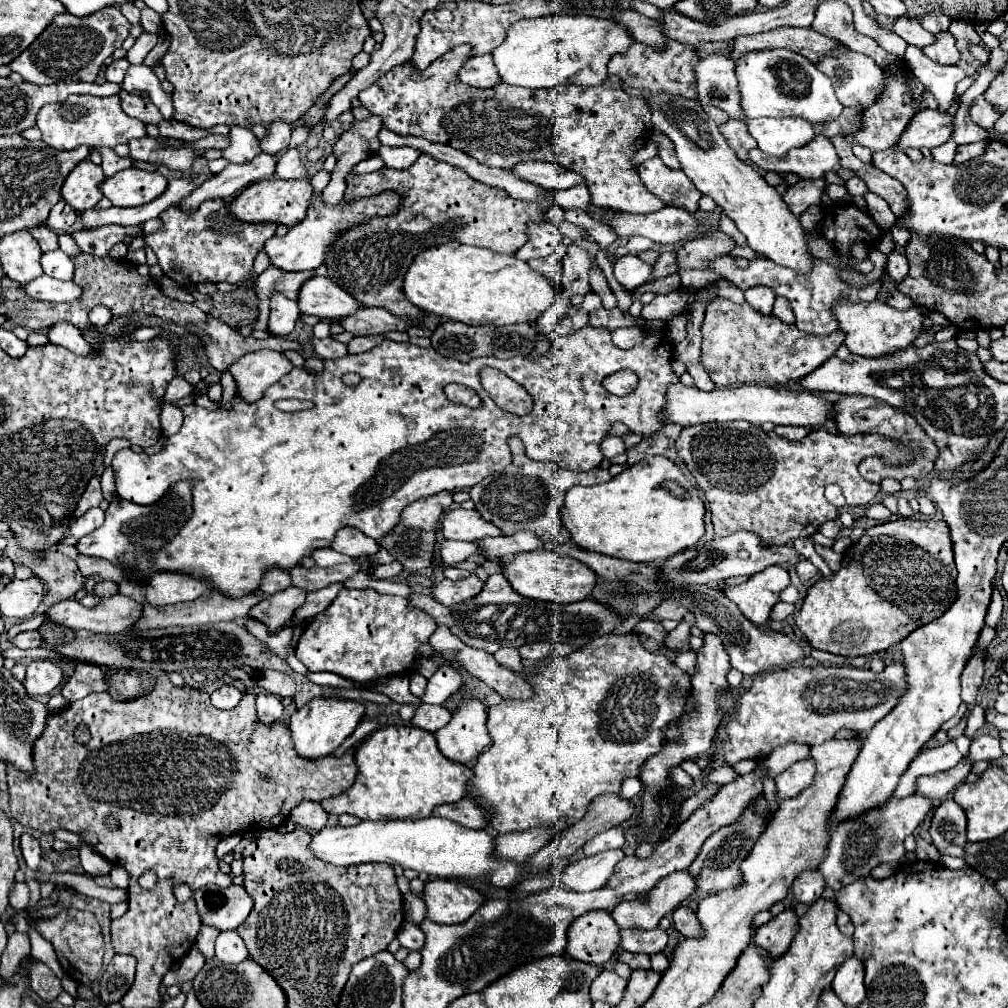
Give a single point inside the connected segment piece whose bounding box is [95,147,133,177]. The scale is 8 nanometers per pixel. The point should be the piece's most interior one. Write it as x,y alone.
112,163

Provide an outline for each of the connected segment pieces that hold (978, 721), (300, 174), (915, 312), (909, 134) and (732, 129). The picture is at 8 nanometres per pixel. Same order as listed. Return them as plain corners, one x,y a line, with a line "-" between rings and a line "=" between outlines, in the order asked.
975,705
973,707
973,711
971,711
971,715
969,715
969,719
967,719
967,729
965,729
965,735
969,737
969,739
973,739
973,735
971,735
971,729
979,729
983,723
985,723
985,709
983,707
979,707
979,705
=
289,149
277,163
277,169
275,169
277,177
279,179
303,179
307,169
305,169
305,163
301,161
301,155
297,149
=
879,299
865,303
851,303
851,301
835,301
833,305
833,317
837,317
839,321
839,331
845,333
845,341
843,345
853,353
853,355
861,355
861,357
885,357
885,355
893,355
905,347
911,345
911,341
919,335
921,331
921,323
925,317
927,309
923,307
911,307
905,311
893,309
887,303
881,303
=
923,109
917,113
903,135
899,137
899,143
895,149
907,151
907,149
933,149
937,145
943,145
951,139
953,133
953,117
947,113
939,113
933,109
=
729,119
729,121
725,121
725,123
719,125
719,131
727,139
729,147
737,153
737,157
743,159
745,163
749,163
747,149
757,147
757,143
751,137
751,133
747,131
747,123
745,121
737,121
737,119

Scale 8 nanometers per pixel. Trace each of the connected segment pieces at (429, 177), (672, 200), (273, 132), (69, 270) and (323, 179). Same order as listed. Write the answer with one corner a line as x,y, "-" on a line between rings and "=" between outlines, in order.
421,153
421,157
409,169
383,167
367,175
347,175
347,201
371,197
381,191
397,191
405,197
399,211
391,217
373,217
371,221
345,231
331,247
325,265
331,281
347,289
365,307
383,307
399,317
425,315
421,327
427,329
437,327
437,317
421,313
421,309
409,303
401,291
403,273
419,251
425,251
435,243
455,239
465,245
487,247
497,253
513,255
527,241
527,225
535,219
547,219
545,211
539,209
537,203
517,201
507,195
505,189
481,185
463,173
463,169
435,161
427,153
=
653,157
639,165
639,177
645,189
665,201
665,205
681,207
691,213
697,211
701,193
683,171
673,171
659,157
=
275,121
273,125
269,125
267,129
267,137
261,139
261,149
265,153
277,153
283,147
289,145
289,137
291,137
291,123
283,123
283,121
=
61,249
43,253
41,267
49,277
55,277
59,281
71,281
75,275
75,265
69,255
65,255
=
321,169
321,171
319,171
319,173
315,173
315,177
311,179
311,185
313,185
313,189
315,189
315,191
323,191
323,189
327,187
329,179
331,179
331,173
329,173
329,171
325,171
325,169

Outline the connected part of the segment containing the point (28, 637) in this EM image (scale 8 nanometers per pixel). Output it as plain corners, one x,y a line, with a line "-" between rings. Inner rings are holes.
23,631
23,633
19,633
19,635
13,639
13,643
15,643
17,647
21,647
21,649
43,647
43,645
45,645
45,641
43,641
43,637
39,635
39,631

